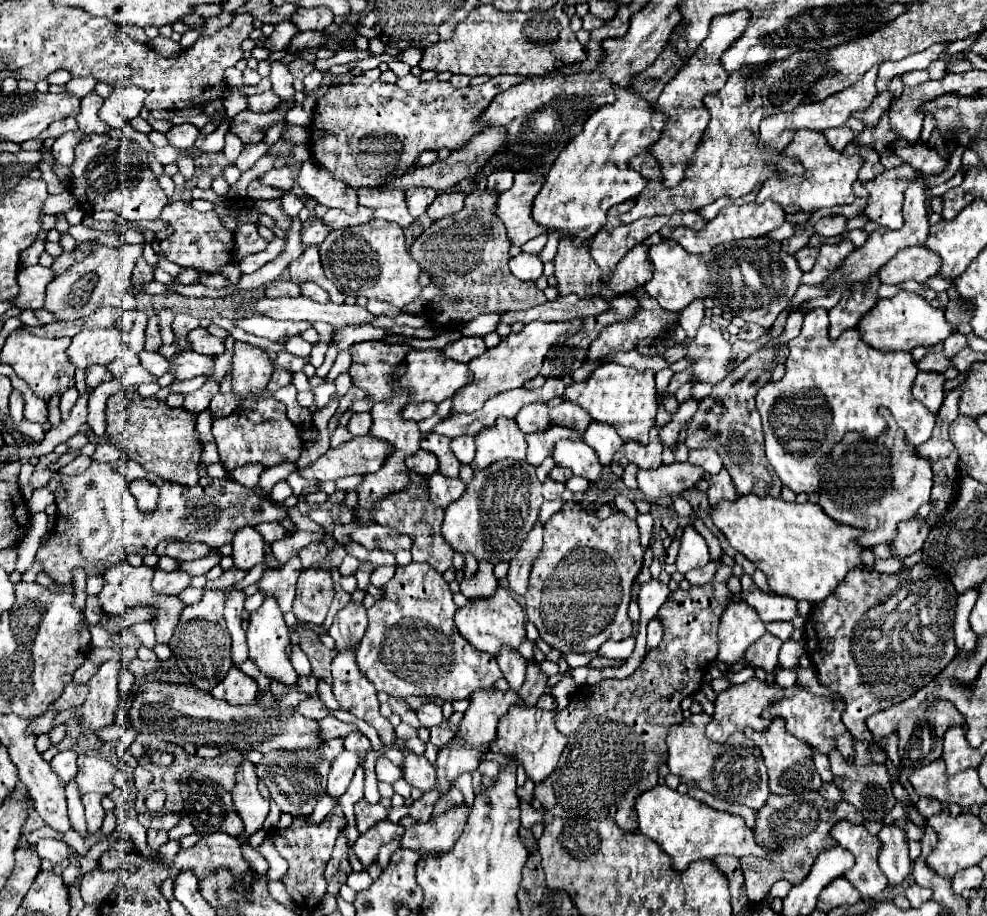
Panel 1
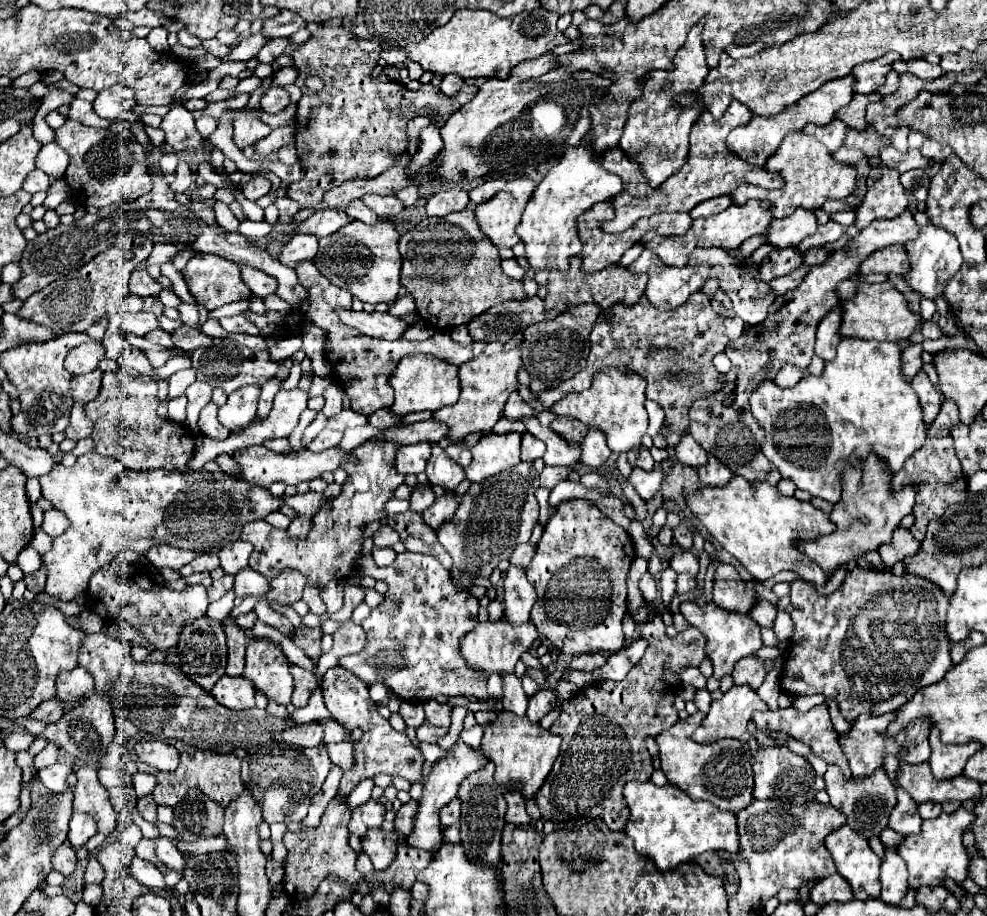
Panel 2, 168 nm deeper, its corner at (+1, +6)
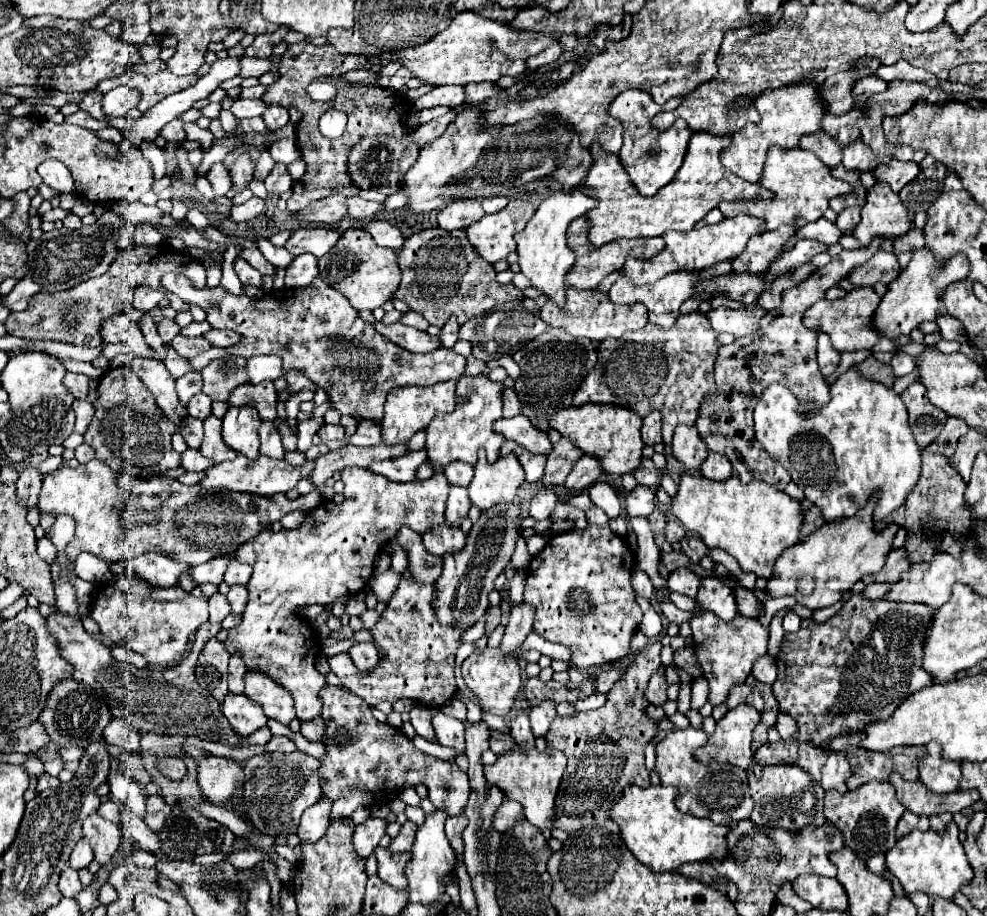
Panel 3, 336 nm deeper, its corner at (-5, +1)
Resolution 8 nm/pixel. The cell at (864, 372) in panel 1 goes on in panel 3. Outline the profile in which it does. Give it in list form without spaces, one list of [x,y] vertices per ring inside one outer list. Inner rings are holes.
[[[849,369],[831,383],[831,401],[825,407],[813,409],[807,417],[801,417],[797,407],[799,403],[787,387],[777,383],[769,385],[755,407],[757,441],[771,457],[779,459],[783,467],[789,469],[793,483],[797,483],[805,497],[821,509],[825,523],[839,517],[853,517],[877,491],[879,499],[873,511],[873,523],[885,519],[905,503],[921,473],[921,449],[911,435],[905,403],[893,389],[861,377],[857,369]]]

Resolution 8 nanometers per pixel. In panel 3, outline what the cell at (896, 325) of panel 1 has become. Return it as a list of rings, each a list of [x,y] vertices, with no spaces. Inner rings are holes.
[[[857,287],[857,289],[849,291],[843,299],[837,299],[837,301],[821,299],[821,301],[817,301],[805,313],[805,327],[827,333],[831,337],[833,347],[839,353],[873,349],[873,345],[879,341],[879,333],[871,327],[871,319],[873,319],[875,309],[877,309],[877,293],[871,287]]]

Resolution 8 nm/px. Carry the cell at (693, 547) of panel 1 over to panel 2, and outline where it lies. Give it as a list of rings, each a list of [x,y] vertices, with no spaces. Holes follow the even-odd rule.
[[[683,550],[681,554],[677,554],[677,556],[671,558],[669,566],[671,566],[677,574],[687,572],[687,574],[691,574],[691,576],[697,576],[697,572],[699,572],[699,556],[697,556],[693,550]]]

